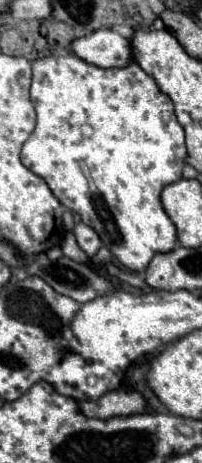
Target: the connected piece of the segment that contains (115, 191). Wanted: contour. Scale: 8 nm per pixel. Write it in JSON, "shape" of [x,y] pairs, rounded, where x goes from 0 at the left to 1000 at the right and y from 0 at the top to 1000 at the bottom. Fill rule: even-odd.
{"shape":[[[342,114],[342,119],[238,119],[223,127],[183,127],[163,132],[163,179],[153,179],[153,218],[173,227],[173,244],[183,244],[183,270],[173,283],[144,292],[144,300],[114,313],[104,326],[104,348],[134,365],[153,365],[163,374],[183,374],[193,382],[213,382],[233,391],[233,400],[252,404],[262,421],[302,434],[302,443],[322,443],[332,451],[351,451],[361,460],[401,464],[401,477],[431,482],[441,490],[470,495],[470,503],[500,512],[510,529],[559,546],[559,555],[639,585],[668,590],[708,590],[748,559],[777,546],[827,546],[856,542],[876,529],[876,503],[866,503],[866,486],[856,477],[827,469],[827,460],[797,447],[797,413],[817,400],[866,395],[896,387],[896,369],[916,356],[916,292],[906,292],[906,274],[886,270],[876,253],[866,253],[866,235],[856,222],[837,214],[837,205],[817,205],[767,171],[748,171],[748,162],[728,162],[678,136],[649,136],[619,149],[500,149],[480,140],[450,140],[411,127],[391,127],[376,119]]]}

